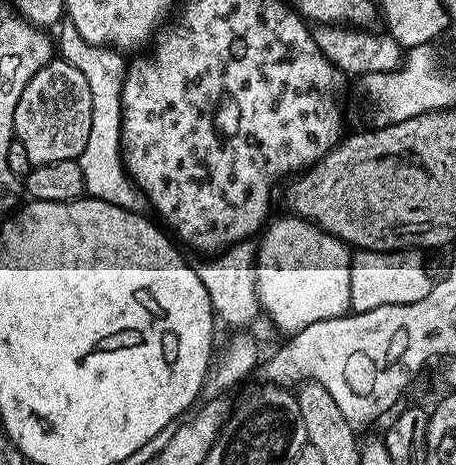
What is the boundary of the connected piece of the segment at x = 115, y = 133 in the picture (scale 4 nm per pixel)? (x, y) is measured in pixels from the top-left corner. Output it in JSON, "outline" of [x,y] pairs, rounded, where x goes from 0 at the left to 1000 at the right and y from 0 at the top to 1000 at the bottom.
{"outline":[[[143,58],[134,88],[129,80],[129,123],[167,144],[191,170],[191,187],[200,187],[200,290],[191,290],[191,316],[182,316],[173,340],[186,415],[292,458],[309,458],[322,441],[318,417],[292,396],[265,346],[265,206],[279,131],[265,125],[272,120],[259,108],[191,92],[191,84],[158,58]]]}

